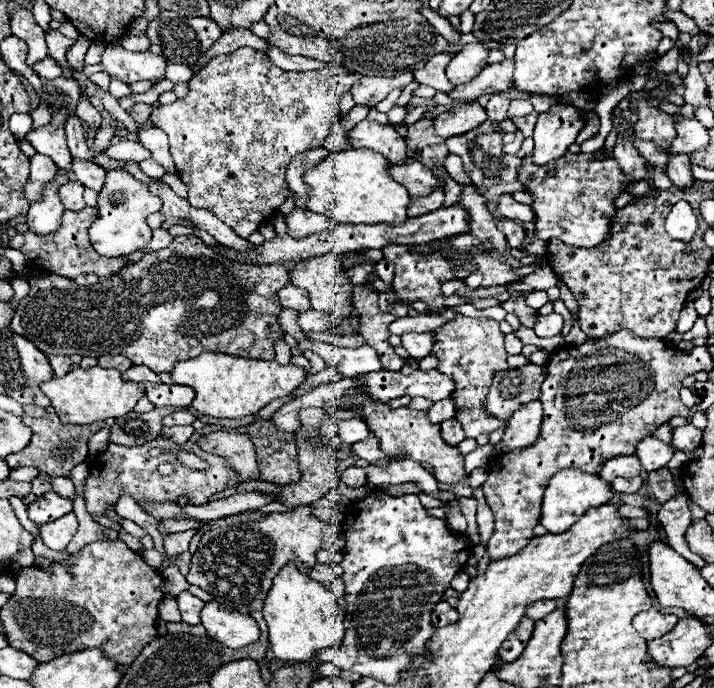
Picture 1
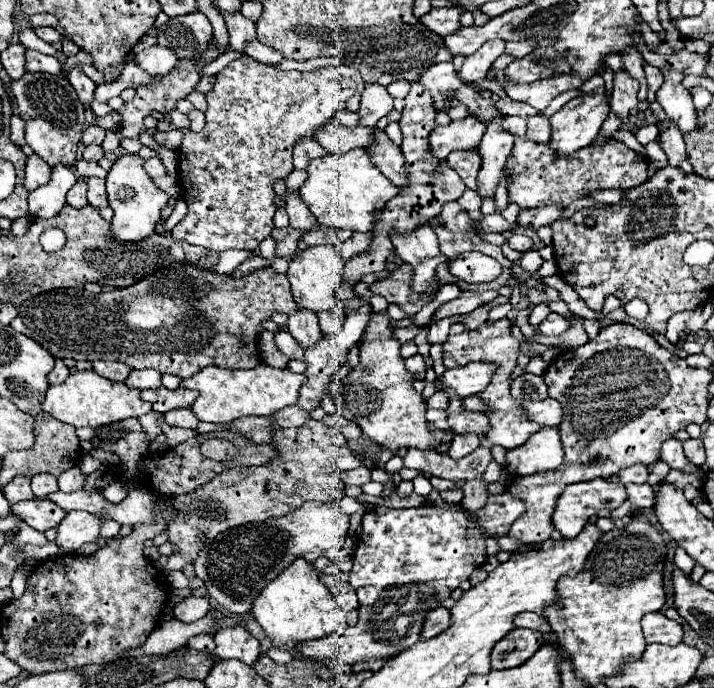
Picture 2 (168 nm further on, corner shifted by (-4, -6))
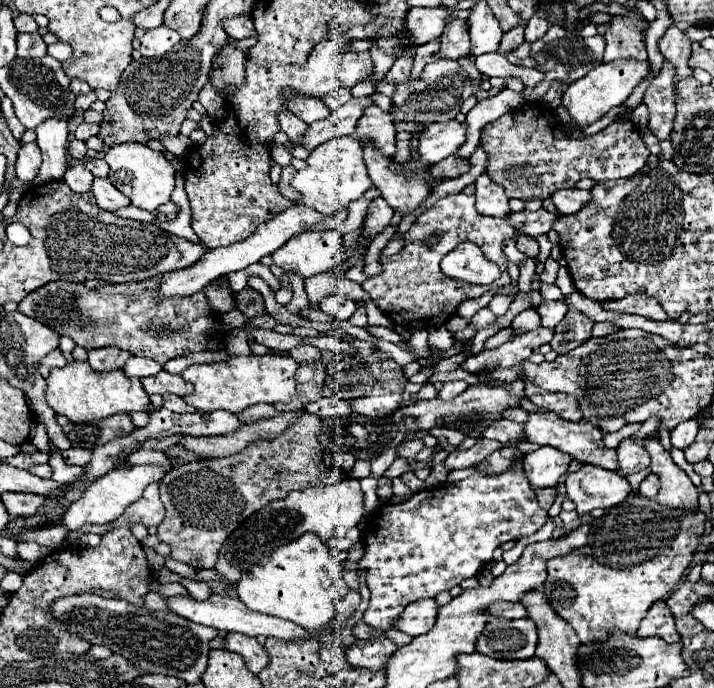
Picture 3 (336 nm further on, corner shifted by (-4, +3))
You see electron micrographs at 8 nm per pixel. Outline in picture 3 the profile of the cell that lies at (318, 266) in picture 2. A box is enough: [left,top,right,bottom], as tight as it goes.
[271,230,345,278]

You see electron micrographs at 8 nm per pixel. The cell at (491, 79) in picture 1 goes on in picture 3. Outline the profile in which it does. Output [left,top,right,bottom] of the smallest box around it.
[531,24,605,84]

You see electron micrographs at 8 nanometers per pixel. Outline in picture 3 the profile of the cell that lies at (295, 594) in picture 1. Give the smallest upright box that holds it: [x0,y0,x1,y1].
[235,532,347,630]

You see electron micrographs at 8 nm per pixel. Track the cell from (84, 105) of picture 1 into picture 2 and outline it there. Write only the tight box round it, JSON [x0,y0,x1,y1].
[83,125,105,145]

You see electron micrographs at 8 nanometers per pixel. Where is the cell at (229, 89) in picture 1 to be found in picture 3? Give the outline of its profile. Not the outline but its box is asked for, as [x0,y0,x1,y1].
[185,18,373,248]

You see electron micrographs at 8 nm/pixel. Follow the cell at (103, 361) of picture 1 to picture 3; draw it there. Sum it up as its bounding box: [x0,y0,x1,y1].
[89,346,131,372]

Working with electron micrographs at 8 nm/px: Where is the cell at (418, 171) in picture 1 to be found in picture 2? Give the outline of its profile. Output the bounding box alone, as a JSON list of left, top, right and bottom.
[367,131,409,189]

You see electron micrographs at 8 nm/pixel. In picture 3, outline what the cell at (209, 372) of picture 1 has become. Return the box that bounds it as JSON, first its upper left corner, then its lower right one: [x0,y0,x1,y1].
[181,356,297,412]

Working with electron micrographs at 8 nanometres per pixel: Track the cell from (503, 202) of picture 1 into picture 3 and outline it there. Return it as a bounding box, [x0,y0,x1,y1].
[551,188,591,214]

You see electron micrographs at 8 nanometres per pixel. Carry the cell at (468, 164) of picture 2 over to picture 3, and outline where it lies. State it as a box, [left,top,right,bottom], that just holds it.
[429,156,469,180]

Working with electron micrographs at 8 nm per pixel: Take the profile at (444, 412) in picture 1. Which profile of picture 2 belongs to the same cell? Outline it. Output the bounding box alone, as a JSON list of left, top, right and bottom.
[447,397,489,435]

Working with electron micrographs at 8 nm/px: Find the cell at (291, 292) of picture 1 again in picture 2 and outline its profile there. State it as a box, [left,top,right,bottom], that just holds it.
[287,307,323,347]

